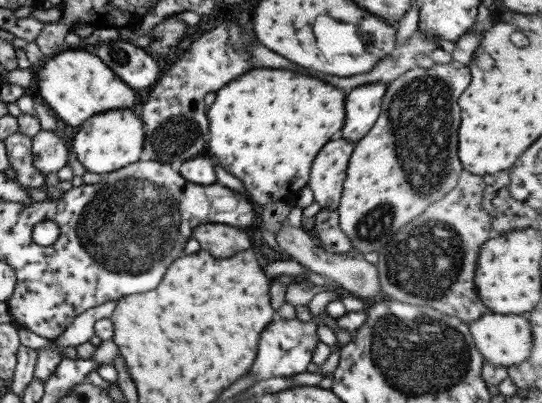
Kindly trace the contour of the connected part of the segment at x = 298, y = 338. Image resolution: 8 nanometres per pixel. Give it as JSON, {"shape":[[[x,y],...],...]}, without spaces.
{"shape":[[[278,317],[271,320],[263,331],[260,331],[259,345],[255,361],[249,369],[249,375],[255,379],[255,383],[271,377],[288,377],[306,371],[305,367],[311,361],[313,348],[318,344],[315,334],[316,323],[314,321],[299,321],[298,319],[281,320]]]}

